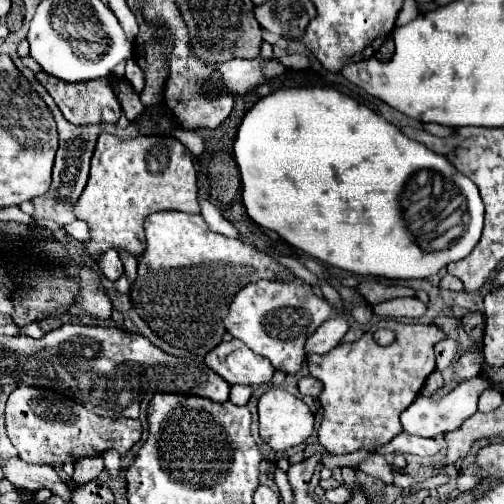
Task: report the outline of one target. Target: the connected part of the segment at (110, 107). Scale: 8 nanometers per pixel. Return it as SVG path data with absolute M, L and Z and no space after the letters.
M38 72L36 78L42 82L42 86L50 92L58 108L62 110L64 118L70 120L72 124L98 124L98 122L118 122L122 108L114 96L114 90L108 86L108 78L102 80L92 80L92 82L62 82L60 78L54 78L46 72Z

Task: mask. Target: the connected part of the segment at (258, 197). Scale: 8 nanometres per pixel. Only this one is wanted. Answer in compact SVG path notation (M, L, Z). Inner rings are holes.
M284 88L258 100L242 118L234 140L234 158L242 178L242 202L256 224L274 230L294 248L358 276L428 278L446 264L468 256L482 236L485 208L472 180L458 172L444 156L410 140L380 114L334 88ZM420 170L434 170L442 178L453 178L470 206L470 221L464 234L446 250L422 252L404 224L400 194L406 182Z

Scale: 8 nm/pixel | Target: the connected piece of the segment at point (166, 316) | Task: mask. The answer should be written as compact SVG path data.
M174 210L154 212L144 220L144 230L146 230L146 248L138 258L138 278L130 290L134 310L162 340L200 356L208 354L214 346L222 342L222 334L226 332L222 318L228 312L228 304L234 292L238 292L248 282L294 278L294 274L286 266L276 262L272 256L252 246L246 246L240 240L212 232L200 214L186 214Z

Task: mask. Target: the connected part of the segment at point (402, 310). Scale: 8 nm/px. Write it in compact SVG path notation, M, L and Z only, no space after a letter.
M394 298L378 304L374 310L378 316L386 318L422 318L426 314L426 304L418 298Z

